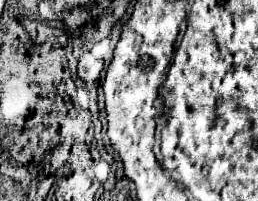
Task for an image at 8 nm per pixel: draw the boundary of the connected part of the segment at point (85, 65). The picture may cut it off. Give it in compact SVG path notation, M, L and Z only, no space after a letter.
M84 53L78 59L78 77L82 81L96 81L100 71L102 71L102 61L94 59L90 53Z

